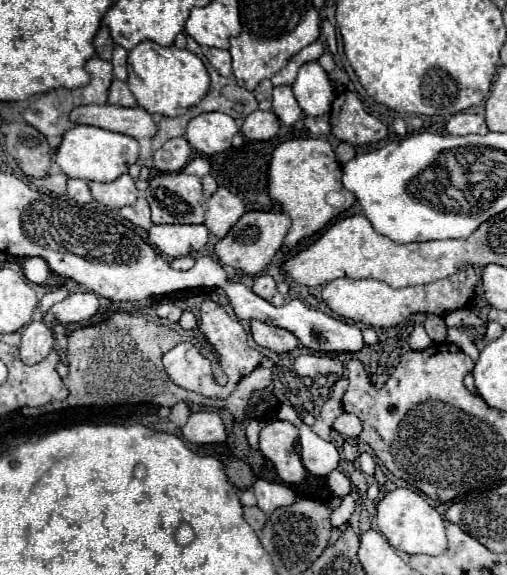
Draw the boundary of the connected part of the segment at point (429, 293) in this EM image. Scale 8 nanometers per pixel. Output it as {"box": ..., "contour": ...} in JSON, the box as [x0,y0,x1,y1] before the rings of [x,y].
{"box":[322,268,478,328],"contour":[[[474,268],[460,270],[444,280],[436,280],[432,284],[424,286],[410,286],[410,288],[392,288],[386,282],[378,280],[352,280],[352,278],[338,278],[332,280],[330,284],[324,286],[322,290],[322,300],[338,314],[344,318],[350,318],[354,322],[364,322],[374,328],[390,328],[412,314],[436,314],[436,316],[446,316],[454,310],[470,306],[478,290],[478,278]]]}

